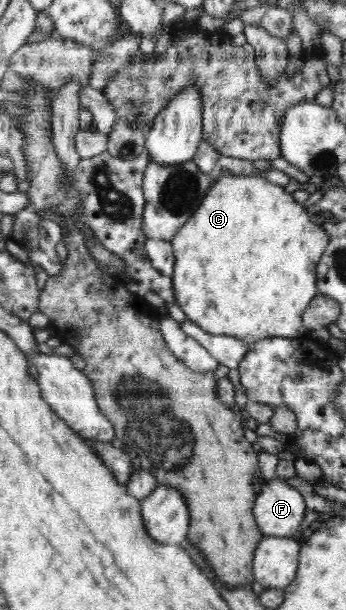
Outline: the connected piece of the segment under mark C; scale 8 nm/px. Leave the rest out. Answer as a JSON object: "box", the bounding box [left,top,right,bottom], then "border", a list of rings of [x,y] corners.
{"box":[171,170,329,346],"border":[[[222,170],[215,173],[214,176],[215,182],[209,188],[207,196],[202,198],[196,213],[178,229],[172,240],[175,266],[171,275],[177,306],[185,312],[187,320],[199,325],[207,333],[235,336],[243,339],[249,346],[253,346],[258,340],[267,337],[281,336],[293,339],[307,336],[307,331],[302,323],[303,311],[313,300],[313,297],[318,294],[316,268],[327,248],[329,235],[323,226],[316,225],[311,221],[312,213],[303,207],[303,203],[295,201],[292,194],[285,192],[283,186],[268,182],[263,175],[235,175],[235,173]]]}

